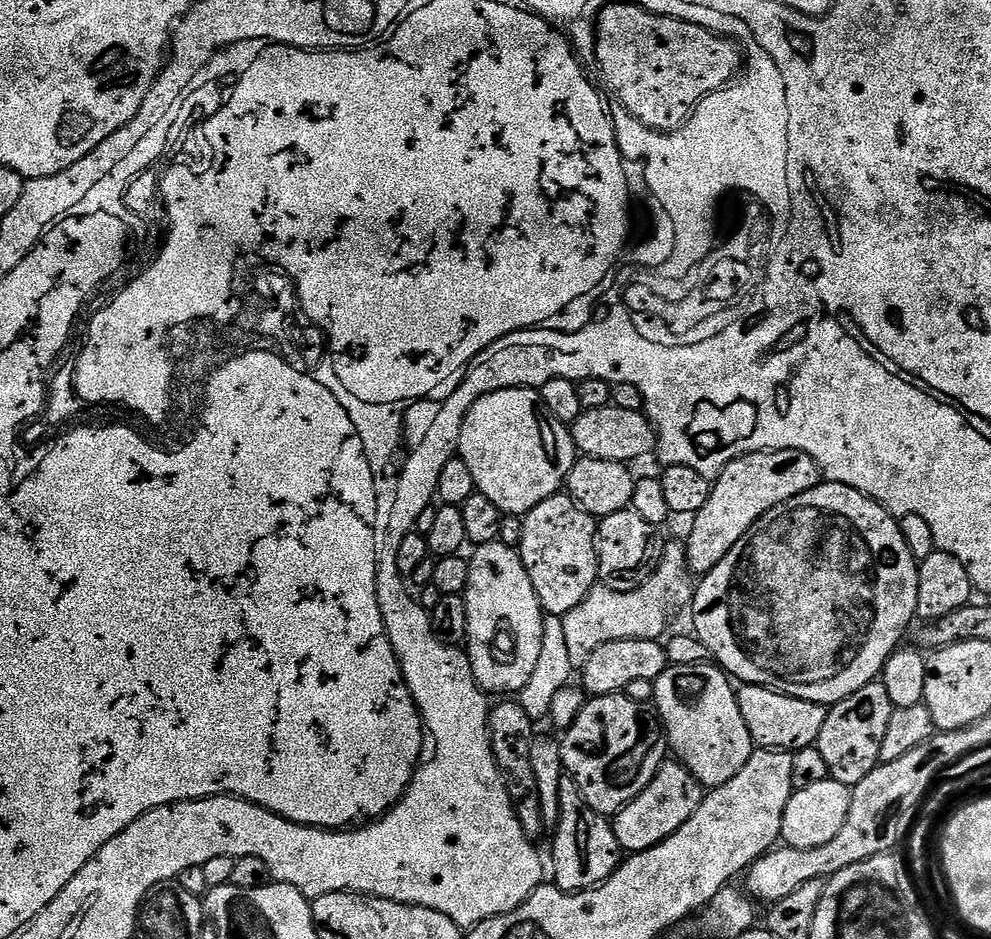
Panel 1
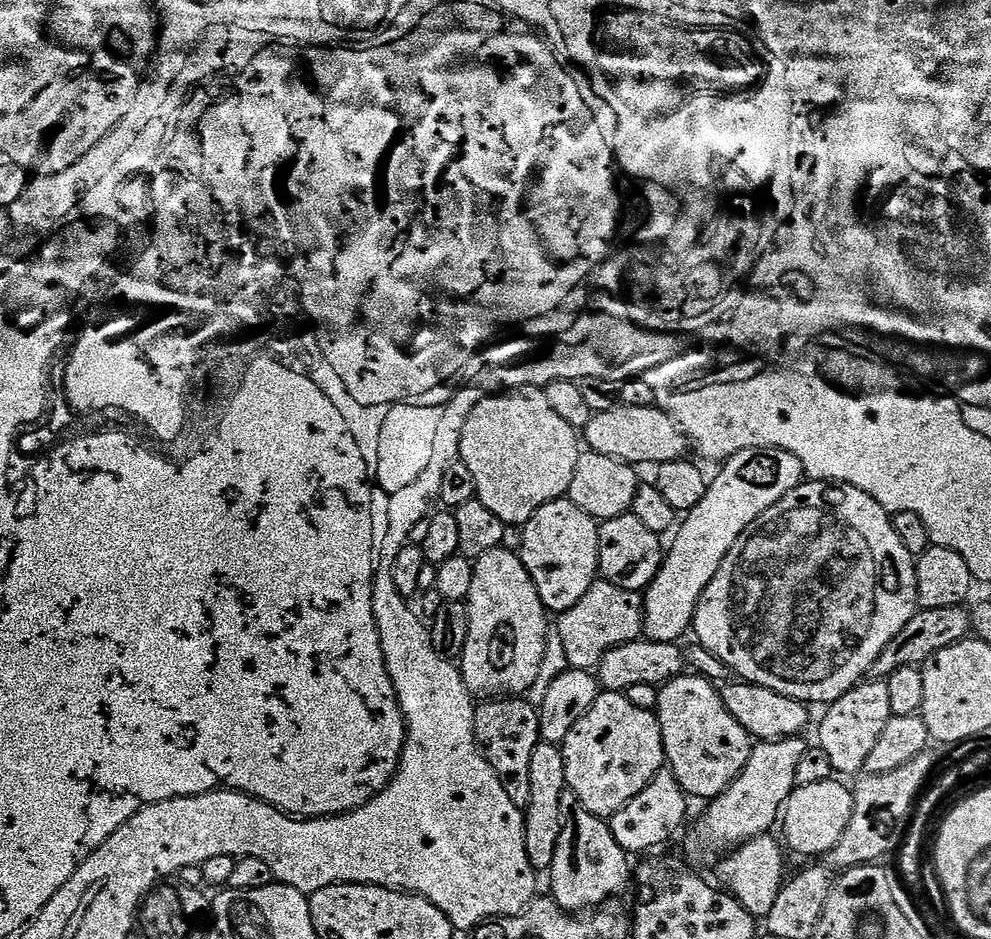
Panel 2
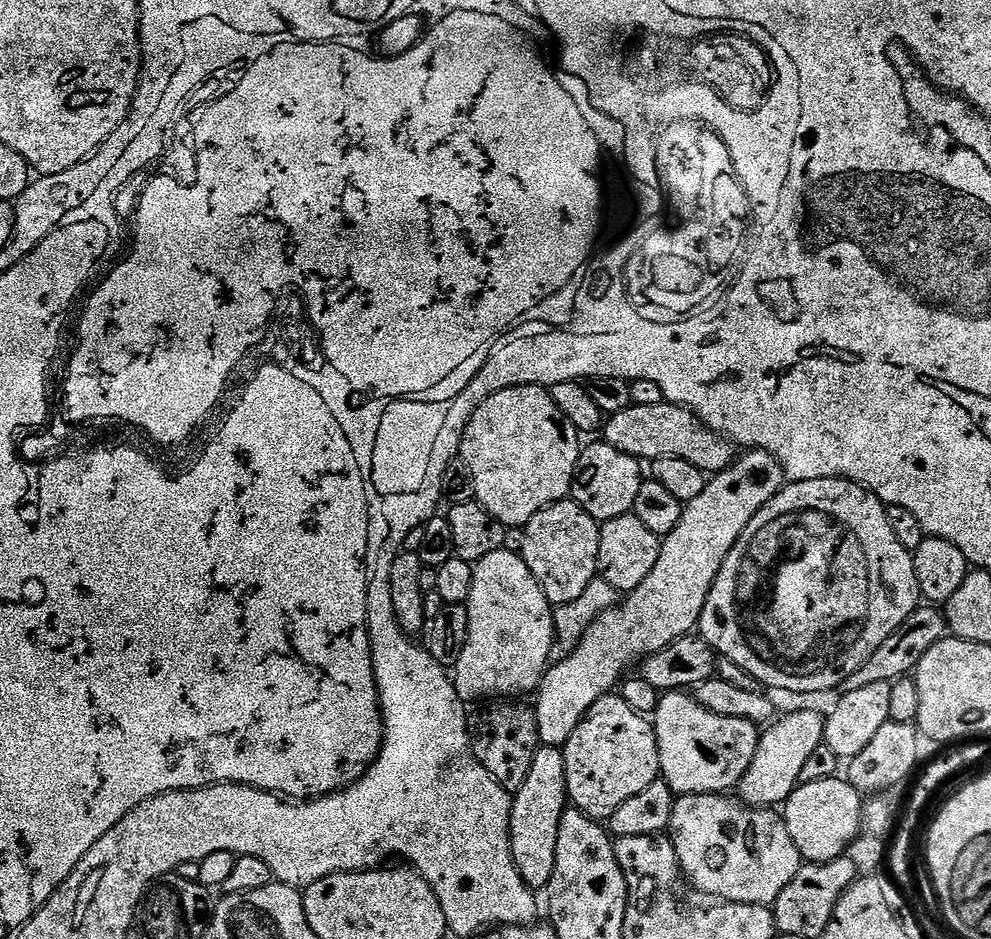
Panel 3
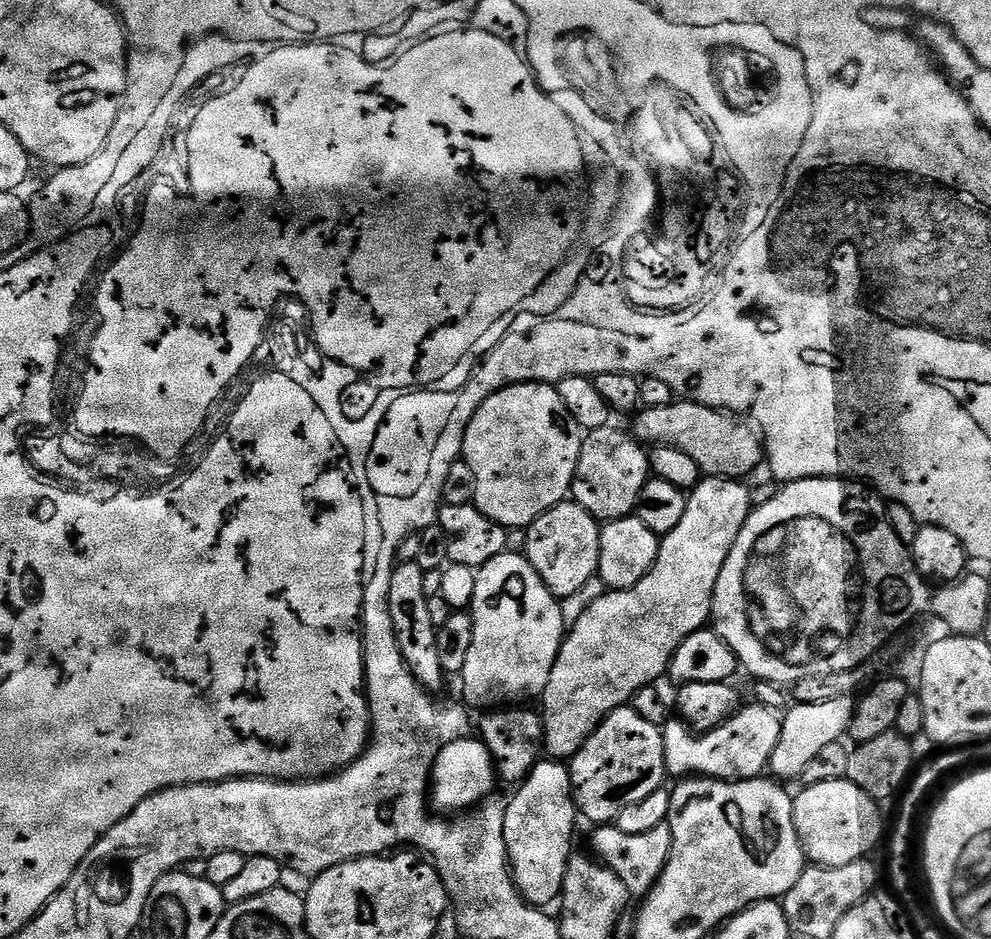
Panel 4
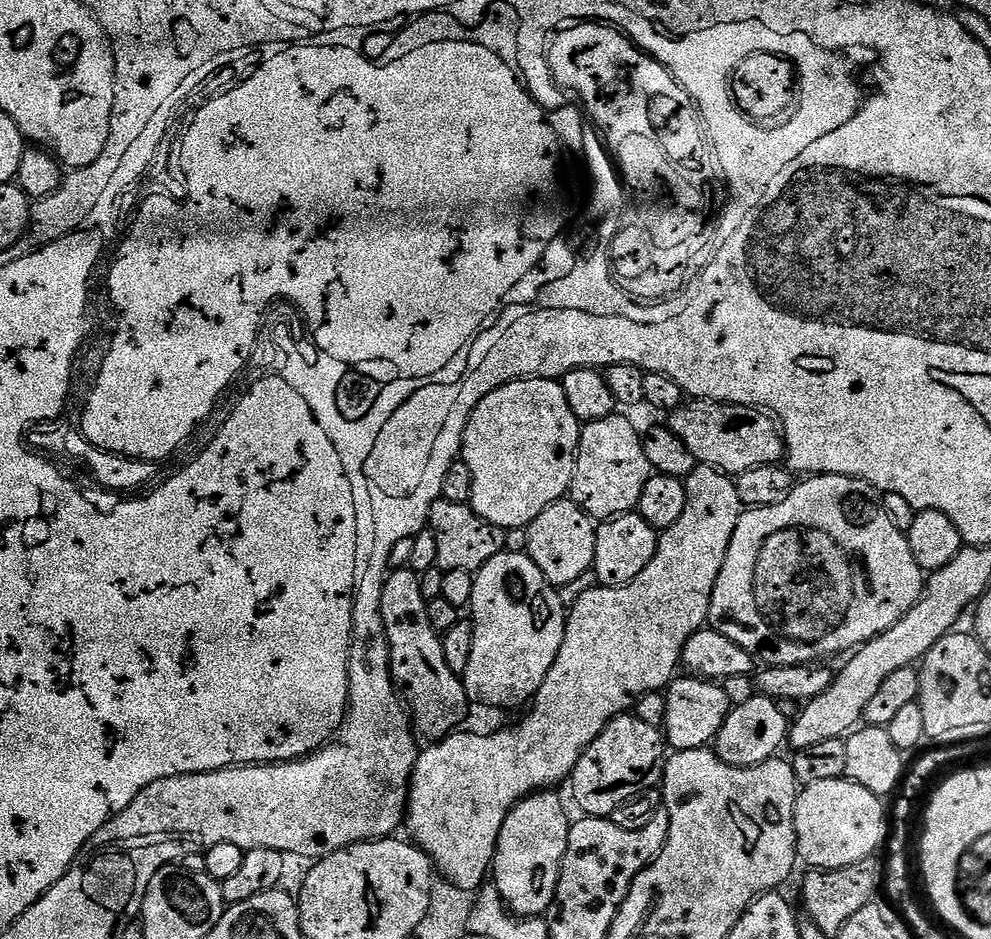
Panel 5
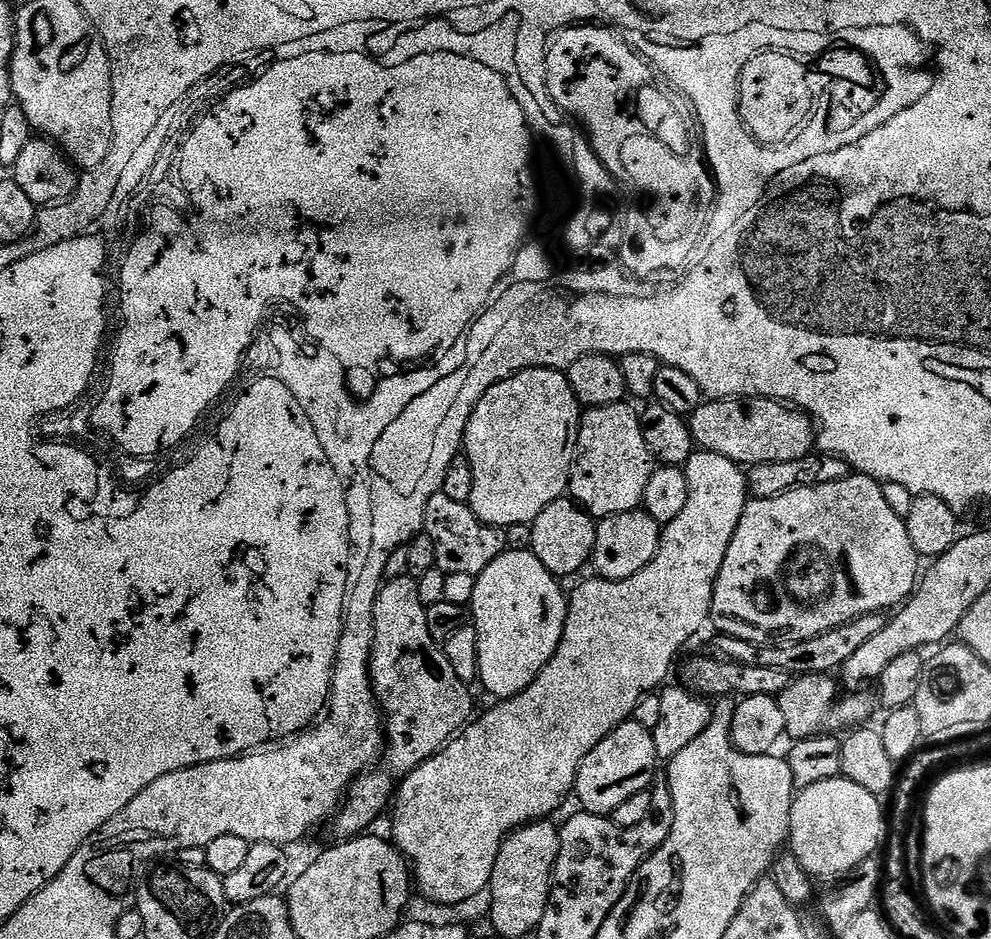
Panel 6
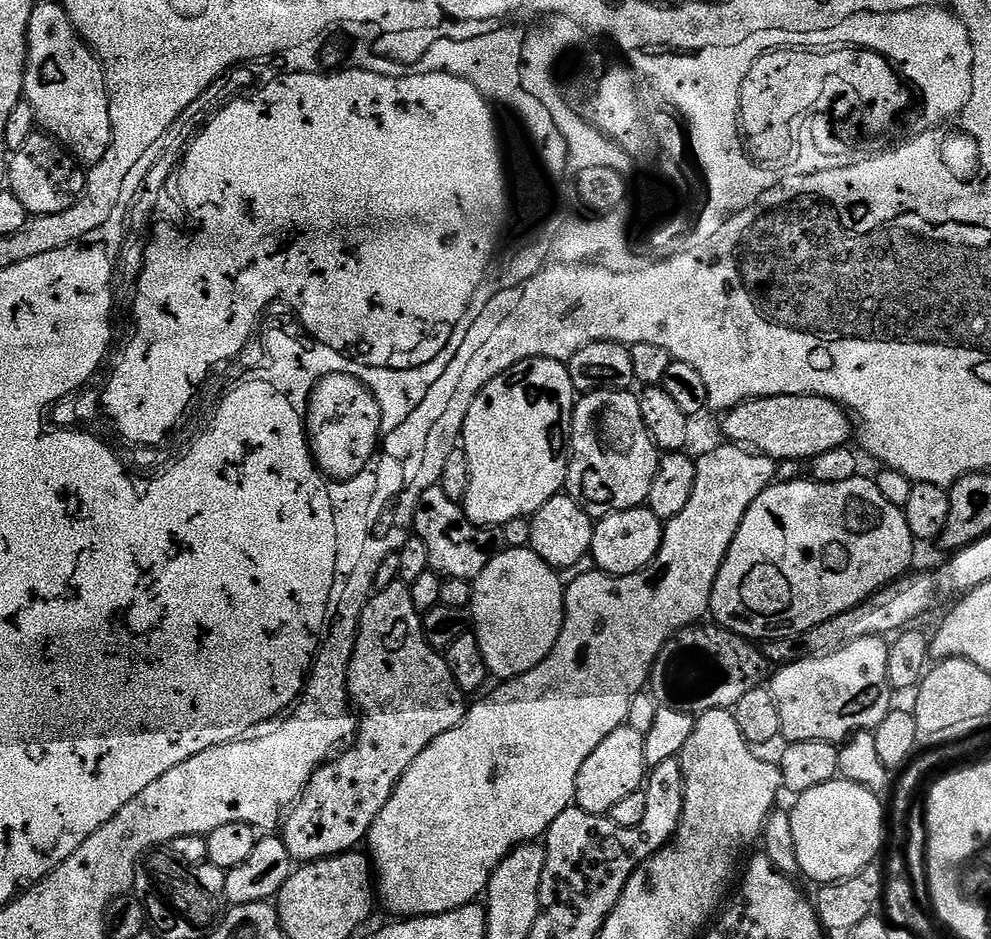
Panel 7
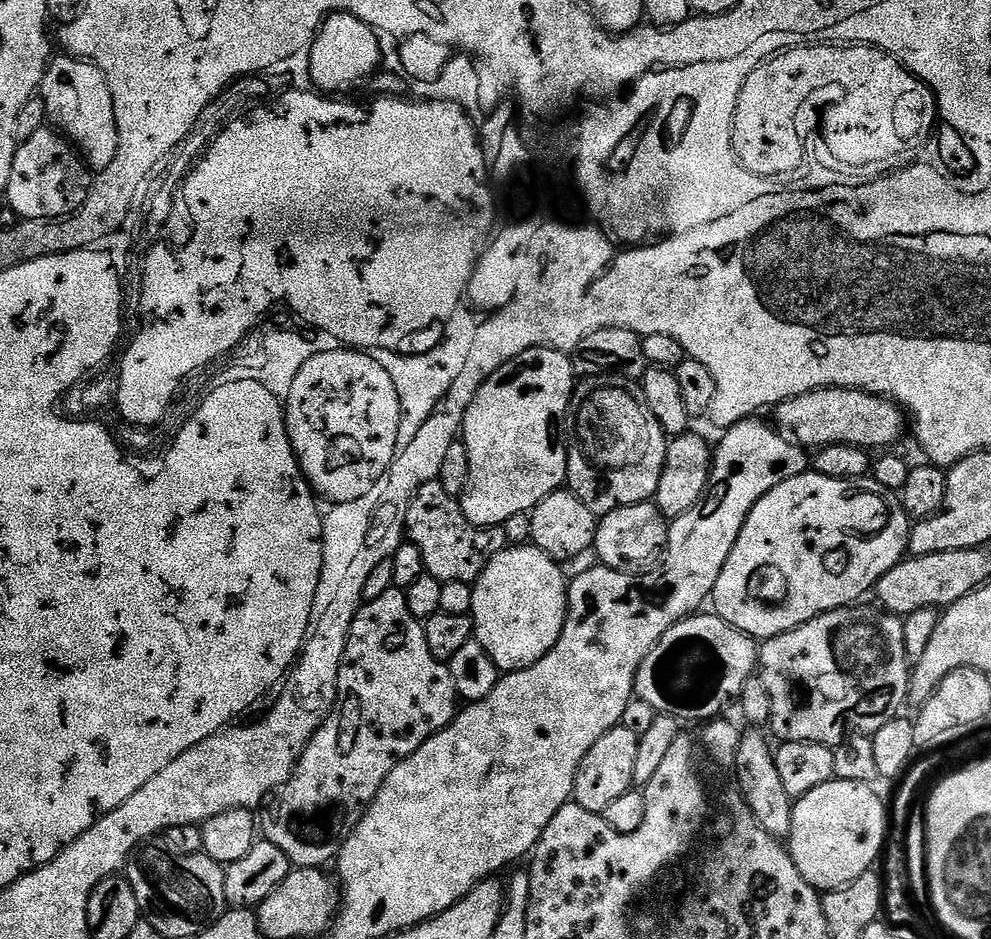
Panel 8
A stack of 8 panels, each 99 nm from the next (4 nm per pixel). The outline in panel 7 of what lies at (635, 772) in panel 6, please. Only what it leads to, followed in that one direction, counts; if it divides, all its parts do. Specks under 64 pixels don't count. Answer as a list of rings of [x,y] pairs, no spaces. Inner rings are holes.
[[[627,726],[614,730],[614,734],[610,734],[606,742],[602,742],[602,746],[598,746],[586,762],[582,762],[582,770],[578,770],[575,807],[591,816],[608,816],[613,806],[622,802],[622,798],[645,787],[649,772],[644,734]]]

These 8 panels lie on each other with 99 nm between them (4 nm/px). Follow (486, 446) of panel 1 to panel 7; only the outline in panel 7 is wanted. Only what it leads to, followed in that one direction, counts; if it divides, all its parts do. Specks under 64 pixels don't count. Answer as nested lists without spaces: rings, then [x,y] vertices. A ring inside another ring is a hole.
[[[551,356],[518,362],[476,393],[474,402],[470,402],[462,433],[466,462],[470,462],[470,490],[466,490],[462,507],[470,522],[479,528],[496,528],[513,518],[531,518],[539,508],[546,506],[546,502],[550,502],[550,498],[565,491],[572,411],[576,408],[577,399],[578,393],[568,373],[567,363],[553,360]]]

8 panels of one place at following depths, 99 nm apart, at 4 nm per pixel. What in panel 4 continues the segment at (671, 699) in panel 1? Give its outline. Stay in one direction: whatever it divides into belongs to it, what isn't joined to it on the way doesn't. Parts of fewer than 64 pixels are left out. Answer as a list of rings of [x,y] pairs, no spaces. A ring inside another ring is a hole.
[[[755,702],[741,707],[735,716],[728,717],[723,724],[710,732],[693,734],[688,725],[679,718],[669,719],[664,724],[664,759],[669,773],[676,778],[699,774],[717,780],[751,780],[769,767],[774,746],[778,746],[781,717],[763,704]]]

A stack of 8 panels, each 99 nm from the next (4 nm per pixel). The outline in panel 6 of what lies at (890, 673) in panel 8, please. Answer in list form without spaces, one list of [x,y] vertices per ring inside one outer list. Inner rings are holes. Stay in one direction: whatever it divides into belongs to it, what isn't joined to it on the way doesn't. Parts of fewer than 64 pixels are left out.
[[[809,674],[793,679],[792,685],[785,692],[780,693],[778,699],[782,710],[782,718],[784,719],[784,730],[789,737],[792,736],[793,741],[805,740],[811,736],[819,736],[831,733],[833,730],[840,730],[836,728],[852,730],[865,722],[871,721],[868,719],[872,716],[872,700],[864,693],[864,690],[857,691],[855,694],[848,694],[845,700],[836,700],[836,684],[832,679],[833,677],[828,674]]]

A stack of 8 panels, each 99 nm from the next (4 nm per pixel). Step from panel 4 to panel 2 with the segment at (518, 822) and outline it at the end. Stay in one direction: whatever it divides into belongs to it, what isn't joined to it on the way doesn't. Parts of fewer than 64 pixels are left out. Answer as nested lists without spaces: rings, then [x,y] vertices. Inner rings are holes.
[[[542,742],[530,758],[530,802],[524,812],[524,833],[526,834],[526,854],[537,873],[544,874],[554,862],[554,850],[558,850],[558,838],[562,830],[560,807],[562,794],[566,791],[564,779],[564,753],[557,745]]]

